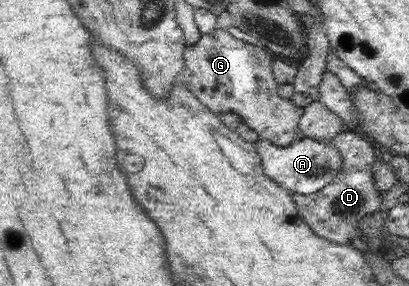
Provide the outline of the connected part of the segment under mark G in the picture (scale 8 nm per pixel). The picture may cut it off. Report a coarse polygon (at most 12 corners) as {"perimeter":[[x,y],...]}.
{"perimeter":[[226,30],[184,50],[178,79],[260,140],[304,140],[267,48]]}

